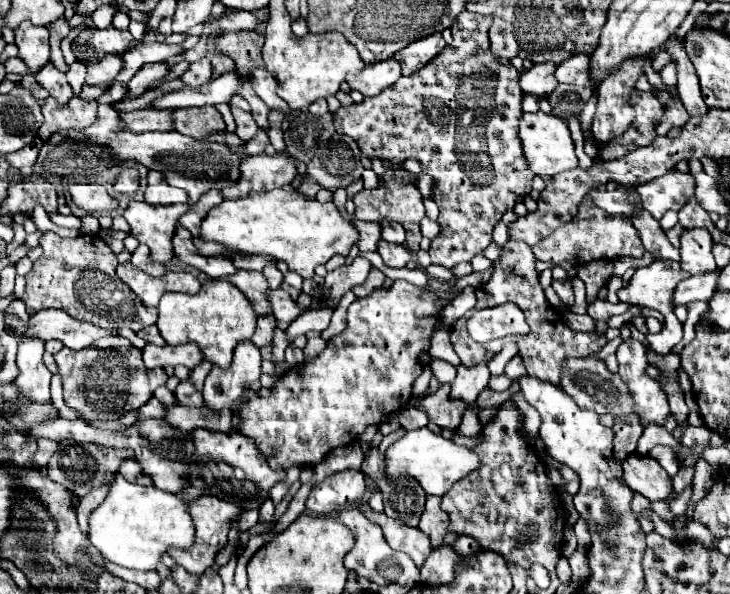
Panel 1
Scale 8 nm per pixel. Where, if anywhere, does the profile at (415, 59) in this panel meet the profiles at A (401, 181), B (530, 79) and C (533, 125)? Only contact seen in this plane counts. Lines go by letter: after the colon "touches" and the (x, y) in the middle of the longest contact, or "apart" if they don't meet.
A: apart
B: apart
C: apart

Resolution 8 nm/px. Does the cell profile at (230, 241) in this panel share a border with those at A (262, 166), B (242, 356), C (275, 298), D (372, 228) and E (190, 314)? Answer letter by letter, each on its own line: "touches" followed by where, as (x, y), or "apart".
A: touches (253, 191)
B: apart
C: apart
D: touches (356, 230)
E: apart

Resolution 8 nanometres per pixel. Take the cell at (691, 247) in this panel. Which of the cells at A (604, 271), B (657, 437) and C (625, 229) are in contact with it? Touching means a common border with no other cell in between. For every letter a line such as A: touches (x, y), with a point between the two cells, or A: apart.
A: apart
B: apart
C: apart

